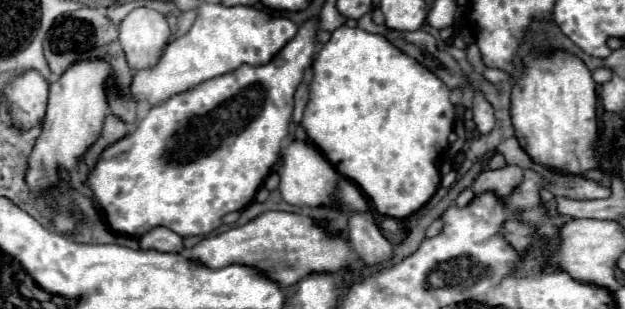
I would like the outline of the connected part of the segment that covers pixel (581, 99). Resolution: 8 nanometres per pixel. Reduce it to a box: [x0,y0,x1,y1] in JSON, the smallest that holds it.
[511,52,597,176]

